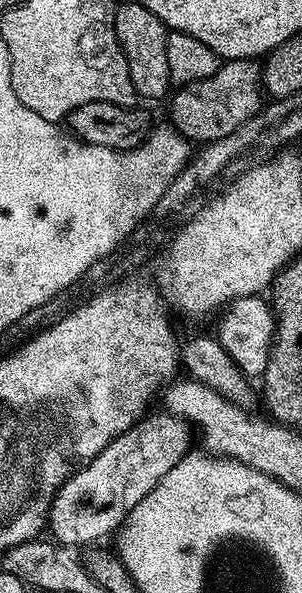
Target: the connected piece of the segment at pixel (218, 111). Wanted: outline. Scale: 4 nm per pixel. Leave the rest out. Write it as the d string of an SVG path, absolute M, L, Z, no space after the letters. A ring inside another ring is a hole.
M256 59L227 60L221 63L219 70L215 70L215 74L211 74L211 78L178 87L169 104L169 112L173 115L172 127L188 141L198 140L201 146L234 133L263 107L261 69L262 65Z

